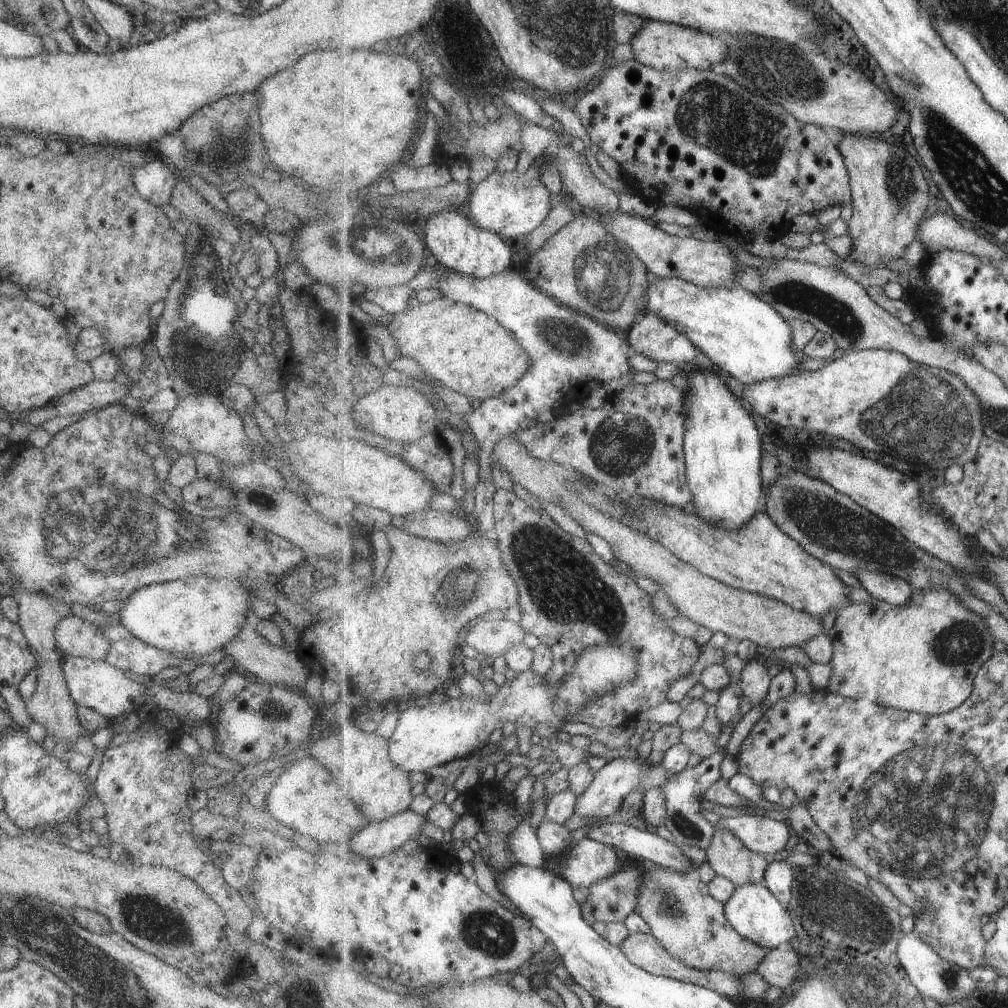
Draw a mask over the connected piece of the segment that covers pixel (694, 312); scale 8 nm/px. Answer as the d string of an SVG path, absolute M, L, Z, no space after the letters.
M660 278L649 286L647 302L644 302L640 313L642 312L657 314L659 318L663 318L667 324L691 339L721 370L747 386L801 372L800 360L806 355L801 350L793 350L793 328L788 319L771 306L771 303L765 302L753 292L747 292L740 285L733 288L701 287L682 278Z

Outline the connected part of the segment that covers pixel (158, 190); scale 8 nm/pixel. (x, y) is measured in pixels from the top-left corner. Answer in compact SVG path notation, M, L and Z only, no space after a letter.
M163 159L131 166L131 184L141 198L153 206L163 206L169 202L171 190L175 186L175 170Z

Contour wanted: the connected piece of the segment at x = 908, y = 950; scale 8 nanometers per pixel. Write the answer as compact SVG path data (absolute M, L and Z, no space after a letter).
M914 929L903 934L903 940L899 944L899 960L906 968L911 982L918 988L918 992L925 998L934 1000L943 1006L963 1002L963 999L967 998L971 992L979 989L977 986L979 982L971 976L971 970L943 960L938 951L921 939Z

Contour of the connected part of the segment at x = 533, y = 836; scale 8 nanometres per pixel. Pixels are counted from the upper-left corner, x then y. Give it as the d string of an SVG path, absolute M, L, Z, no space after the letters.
M525 818L519 824L519 828L515 828L509 834L509 850L515 862L533 867L541 868L548 858L537 831L531 827L529 818Z

